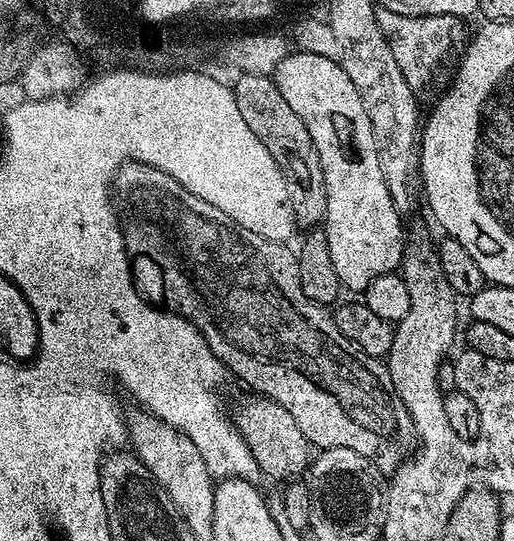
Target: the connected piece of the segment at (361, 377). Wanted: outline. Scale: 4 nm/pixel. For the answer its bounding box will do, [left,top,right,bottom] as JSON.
[112,161,416,473]

